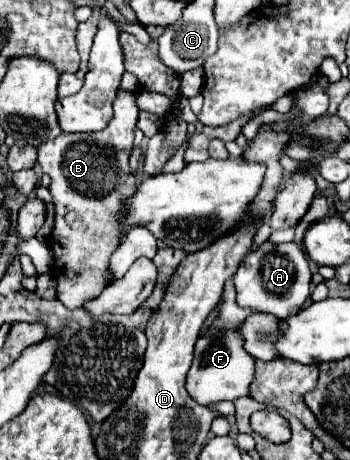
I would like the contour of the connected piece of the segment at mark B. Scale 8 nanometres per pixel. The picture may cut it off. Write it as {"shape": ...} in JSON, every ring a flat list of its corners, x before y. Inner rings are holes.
{"shape":[[118,89,118,95,116,95,116,99,114,99,114,117,112,117,112,121,108,123,106,129,96,131,96,133,76,133,76,135,72,135,72,133,70,133,70,135,68,135,68,133,62,133,62,135,58,135,56,139,46,141,46,143,40,145,40,149,38,149,38,163,40,163,42,171,52,177,52,183,50,183,48,189,50,189,50,195,52,195,52,199,54,199,54,229,52,229,50,239,48,239,48,245,50,245,50,249,52,249,52,253,54,253,52,277,56,279,56,285,58,285,58,287,56,287,56,299,62,301,68,309,78,309,78,307,82,307,84,301,88,301,88,297,96,297,96,293,102,293,102,289,112,281,112,275,110,275,110,255,114,253,116,245,120,243,120,223,118,223,118,221,120,221,120,215,122,215,124,209,126,209,124,201,128,201,128,199,136,193,136,177,134,177,132,171,130,171,128,157,130,157,130,151,132,151,132,141,134,141,134,129,136,129,138,113,140,113,140,109,138,109,138,105,136,105,134,93,132,93,132,91]]}

